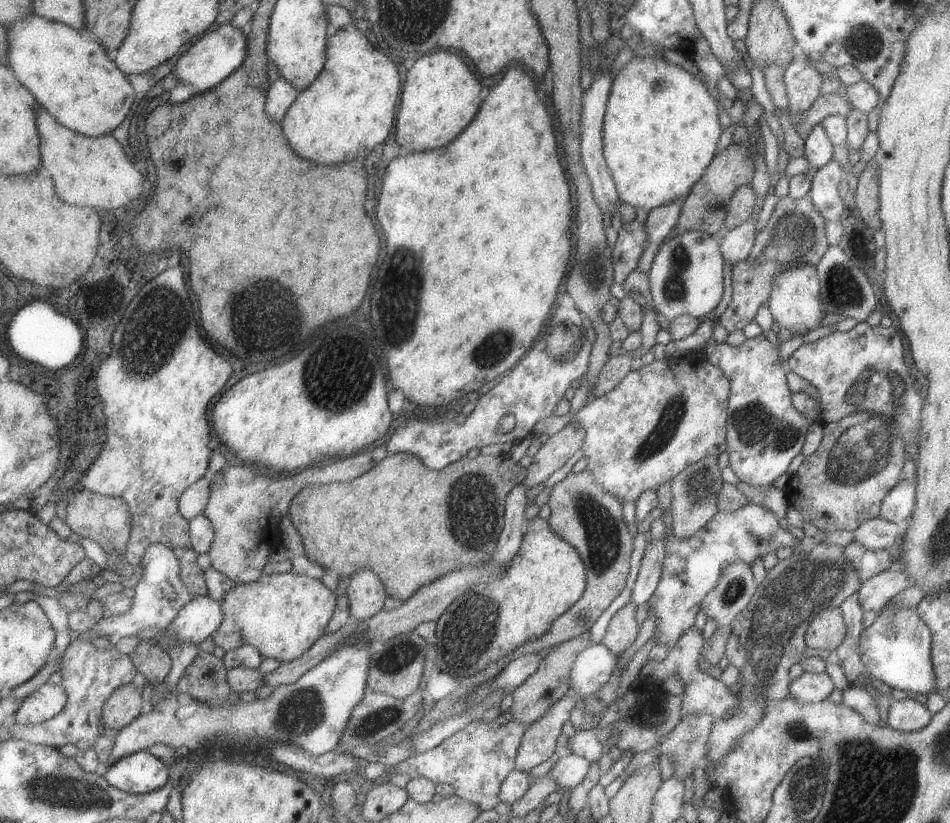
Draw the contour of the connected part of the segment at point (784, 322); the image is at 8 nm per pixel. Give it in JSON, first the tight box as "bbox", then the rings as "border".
{"bbox":[766,264,826,336],"border":[[[810,264],[781,268],[775,273],[770,280],[766,303],[772,320],[777,322],[779,328],[792,330],[793,336],[817,328],[819,321],[826,314],[820,303],[818,274],[815,267]]]}

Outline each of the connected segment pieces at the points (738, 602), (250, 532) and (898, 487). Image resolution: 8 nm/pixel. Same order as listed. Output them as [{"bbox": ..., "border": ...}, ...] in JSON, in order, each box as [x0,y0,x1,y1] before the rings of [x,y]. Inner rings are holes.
[{"bbox":[701,564,755,627],"border":[[[728,564],[721,571],[717,584],[701,601],[704,614],[714,620],[717,627],[731,626],[735,615],[749,602],[755,587],[750,565]]]},{"bbox":[204,444,389,583],"border":[[[385,444],[373,448],[373,450],[363,450],[358,453],[349,455],[348,457],[328,460],[326,466],[313,467],[298,470],[293,474],[280,475],[277,482],[273,482],[271,475],[263,476],[259,474],[253,466],[225,466],[221,468],[212,478],[211,496],[208,507],[204,512],[214,524],[216,530],[216,539],[212,549],[209,552],[211,558],[211,566],[215,567],[219,572],[226,574],[234,583],[252,583],[259,580],[263,576],[263,568],[269,562],[269,554],[279,549],[281,541],[279,541],[279,518],[288,514],[287,506],[289,500],[294,498],[293,494],[297,492],[297,488],[303,488],[314,484],[344,483],[349,482],[361,476],[363,472],[367,472],[369,468],[373,468],[379,460],[389,455]]]},{"bbox":[879,480,915,526],"border":[[[899,480],[883,497],[879,517],[903,526],[909,520],[914,509],[915,489],[915,480]]]}]

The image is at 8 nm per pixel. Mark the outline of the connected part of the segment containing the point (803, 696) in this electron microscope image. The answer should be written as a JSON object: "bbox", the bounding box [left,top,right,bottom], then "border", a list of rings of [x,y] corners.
{"bbox":[788,672,833,704],"border":[[[803,672],[789,683],[788,696],[799,704],[816,703],[825,700],[833,689],[830,674]]]}

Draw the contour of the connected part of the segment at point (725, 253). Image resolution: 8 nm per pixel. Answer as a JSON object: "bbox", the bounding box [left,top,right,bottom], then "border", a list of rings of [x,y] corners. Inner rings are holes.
{"bbox":[717,218,756,267],"border":[[[749,218],[739,226],[723,231],[717,239],[722,259],[731,267],[750,253],[756,238],[755,223]]]}

